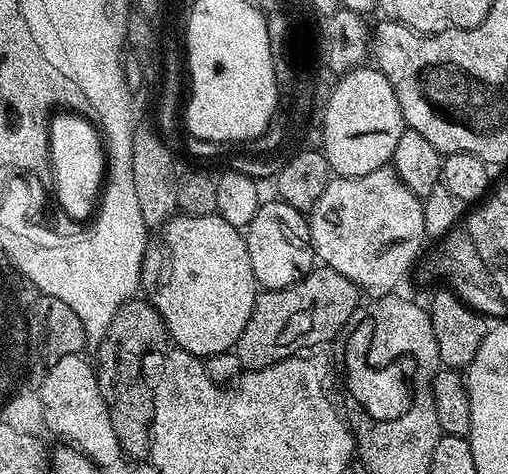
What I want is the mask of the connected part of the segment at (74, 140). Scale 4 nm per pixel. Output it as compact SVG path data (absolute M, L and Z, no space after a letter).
M61 111L52 116L48 137L57 201L72 221L88 220L94 212L105 177L105 147L100 132L90 120Z

